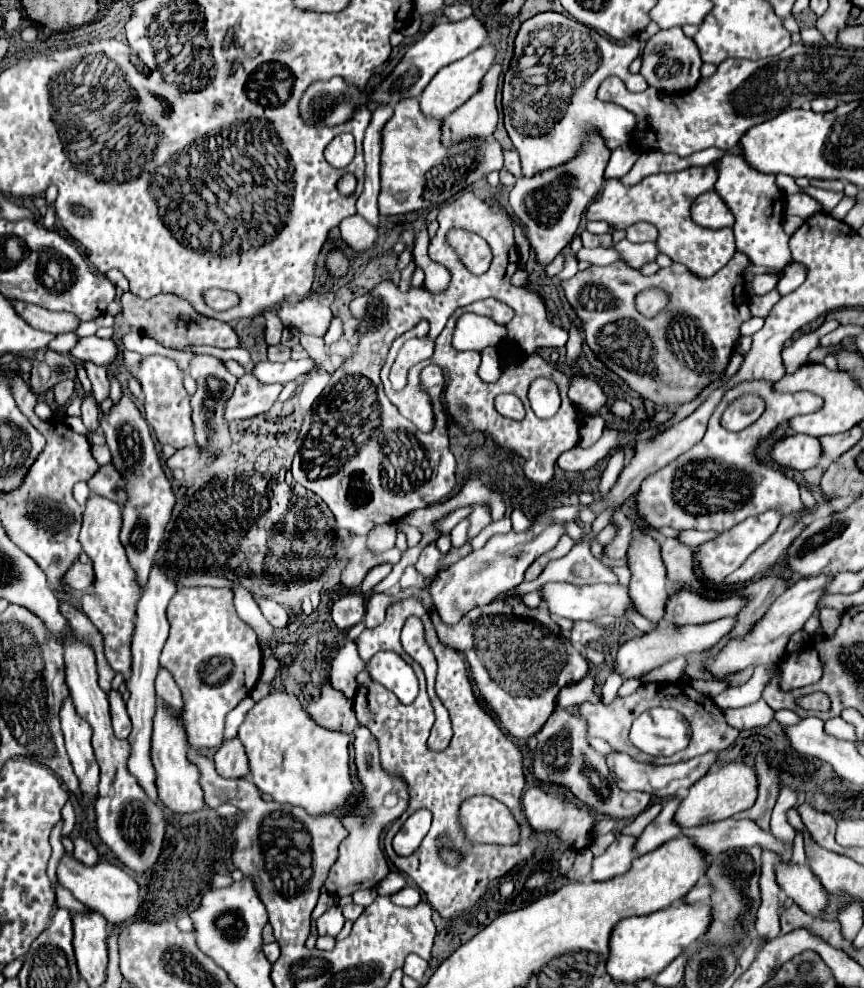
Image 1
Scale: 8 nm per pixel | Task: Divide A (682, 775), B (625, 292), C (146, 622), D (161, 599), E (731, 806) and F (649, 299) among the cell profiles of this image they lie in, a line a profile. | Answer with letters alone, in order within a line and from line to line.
A
B
C D
E
F

